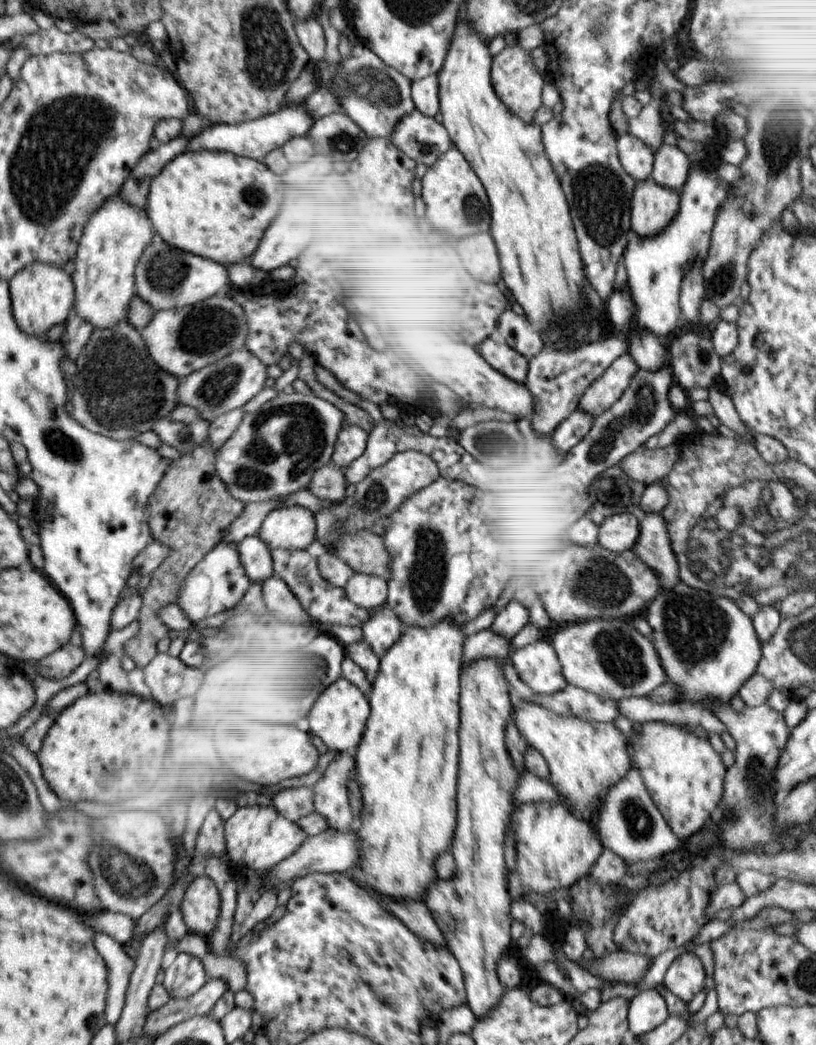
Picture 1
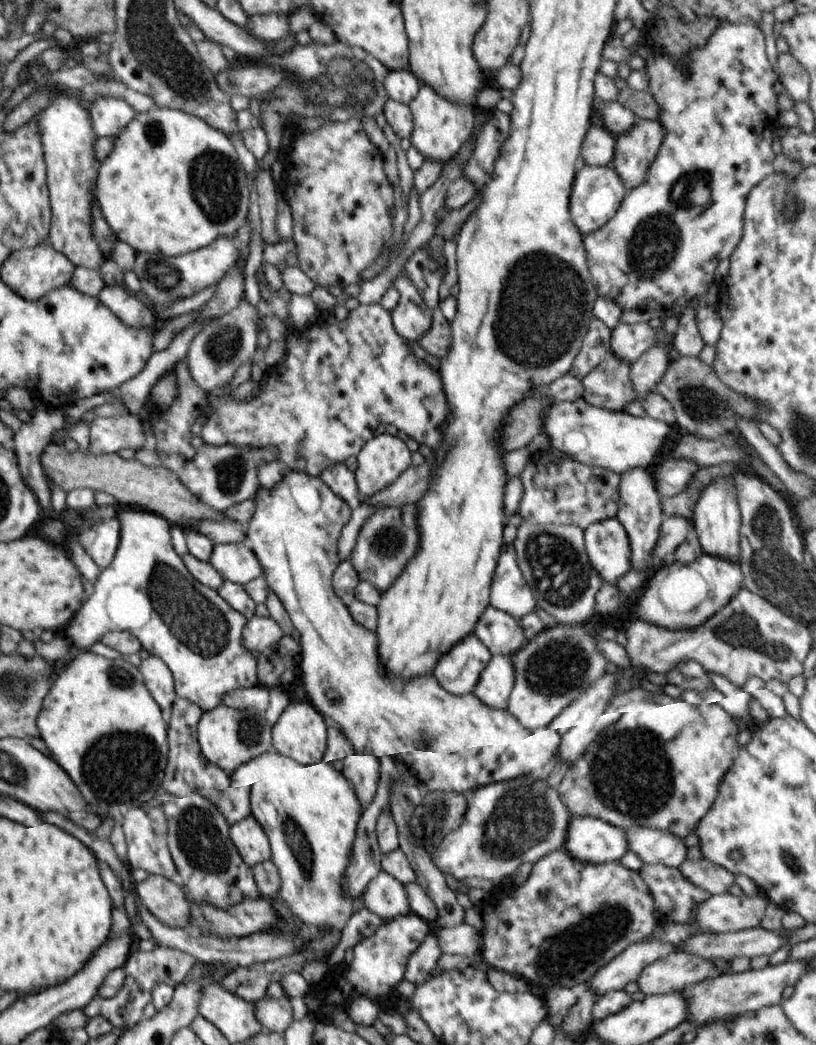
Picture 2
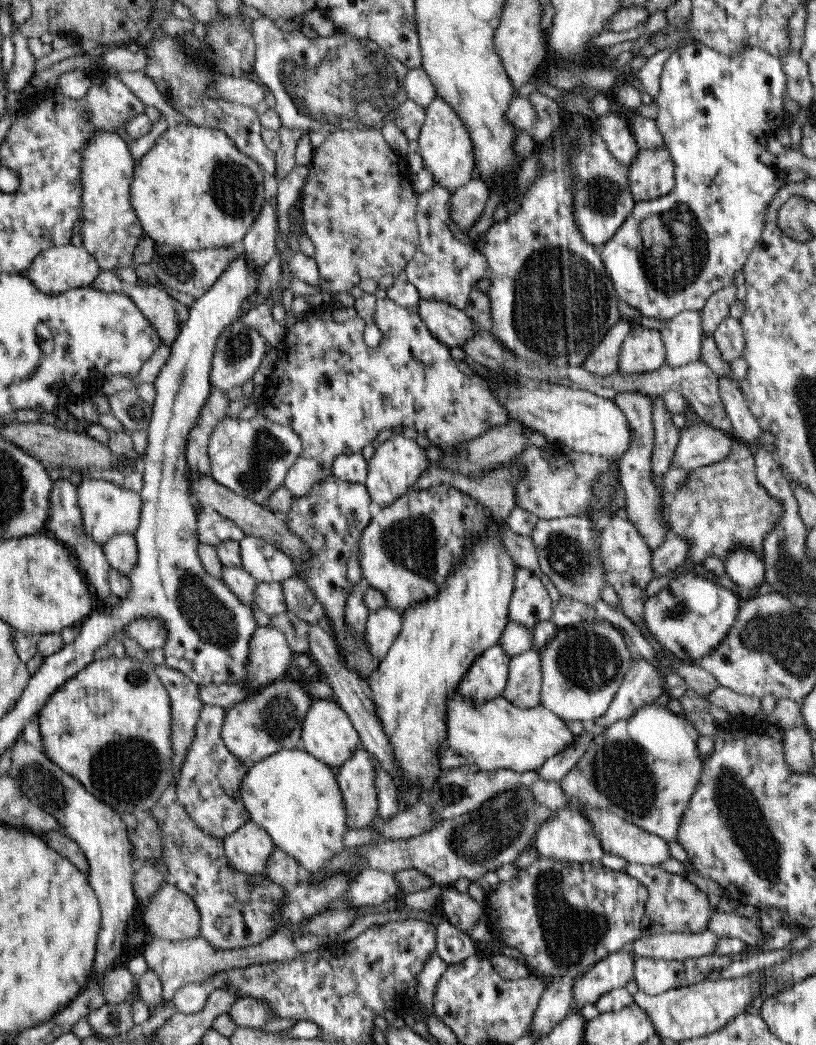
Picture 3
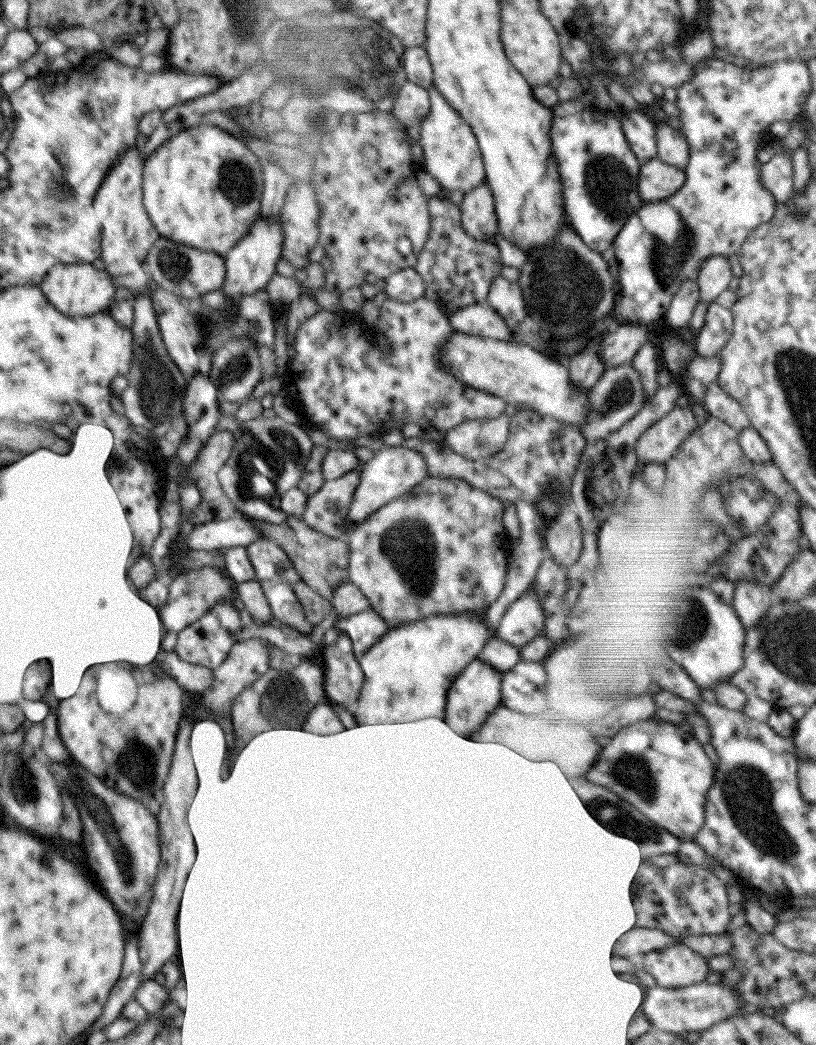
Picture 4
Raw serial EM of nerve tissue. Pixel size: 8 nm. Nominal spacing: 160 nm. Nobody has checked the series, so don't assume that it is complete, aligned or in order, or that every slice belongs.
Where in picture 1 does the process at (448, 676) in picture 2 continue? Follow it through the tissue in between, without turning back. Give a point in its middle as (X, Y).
(475, 923)

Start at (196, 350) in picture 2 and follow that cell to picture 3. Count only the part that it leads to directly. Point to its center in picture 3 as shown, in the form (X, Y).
(238, 355)

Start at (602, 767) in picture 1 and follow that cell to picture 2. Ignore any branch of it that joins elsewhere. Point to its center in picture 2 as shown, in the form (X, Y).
(415, 738)

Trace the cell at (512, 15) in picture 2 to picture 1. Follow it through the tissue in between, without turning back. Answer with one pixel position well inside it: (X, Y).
(513, 75)

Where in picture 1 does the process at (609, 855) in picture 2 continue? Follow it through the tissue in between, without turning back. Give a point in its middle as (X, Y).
(551, 848)

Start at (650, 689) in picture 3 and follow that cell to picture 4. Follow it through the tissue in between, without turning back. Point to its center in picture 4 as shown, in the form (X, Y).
(631, 712)

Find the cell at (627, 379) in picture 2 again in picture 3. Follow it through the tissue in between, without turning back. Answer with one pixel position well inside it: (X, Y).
(644, 505)

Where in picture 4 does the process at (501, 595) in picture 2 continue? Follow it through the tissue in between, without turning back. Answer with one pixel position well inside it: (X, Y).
(523, 623)

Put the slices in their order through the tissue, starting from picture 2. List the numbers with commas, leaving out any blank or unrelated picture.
2, 3, 4, 1

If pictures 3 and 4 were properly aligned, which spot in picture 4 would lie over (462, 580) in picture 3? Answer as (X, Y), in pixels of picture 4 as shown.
(452, 576)

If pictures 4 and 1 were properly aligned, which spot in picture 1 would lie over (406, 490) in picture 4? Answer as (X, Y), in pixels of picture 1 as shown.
(415, 476)

